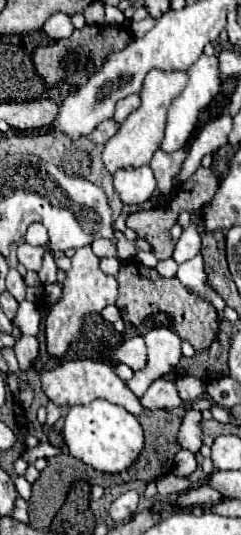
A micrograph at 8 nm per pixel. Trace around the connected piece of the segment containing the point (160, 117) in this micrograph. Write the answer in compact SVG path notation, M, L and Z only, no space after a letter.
M152 69L146 75L144 89L140 93L142 105L138 111L134 111L118 129L118 133L106 143L102 151L102 161L108 167L110 173L116 173L118 169L138 169L142 165L148 165L154 151L160 147L164 139L164 125L166 125L166 111L178 93L186 87L186 73L162 73L158 69Z

